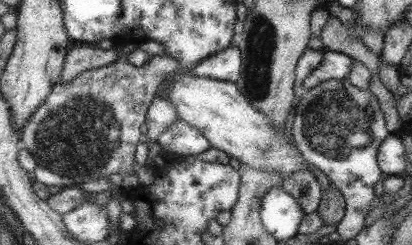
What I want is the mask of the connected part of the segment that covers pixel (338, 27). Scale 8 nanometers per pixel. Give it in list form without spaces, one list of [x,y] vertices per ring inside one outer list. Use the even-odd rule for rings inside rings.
[[[329,16],[327,22],[321,26],[319,40],[327,48],[327,52],[347,54],[349,58],[353,58],[357,62],[363,62],[371,70],[371,76],[379,76],[379,68],[377,68],[379,60],[377,60],[377,56],[373,52],[369,52],[363,42],[353,40],[349,36],[349,30],[335,16]]]

